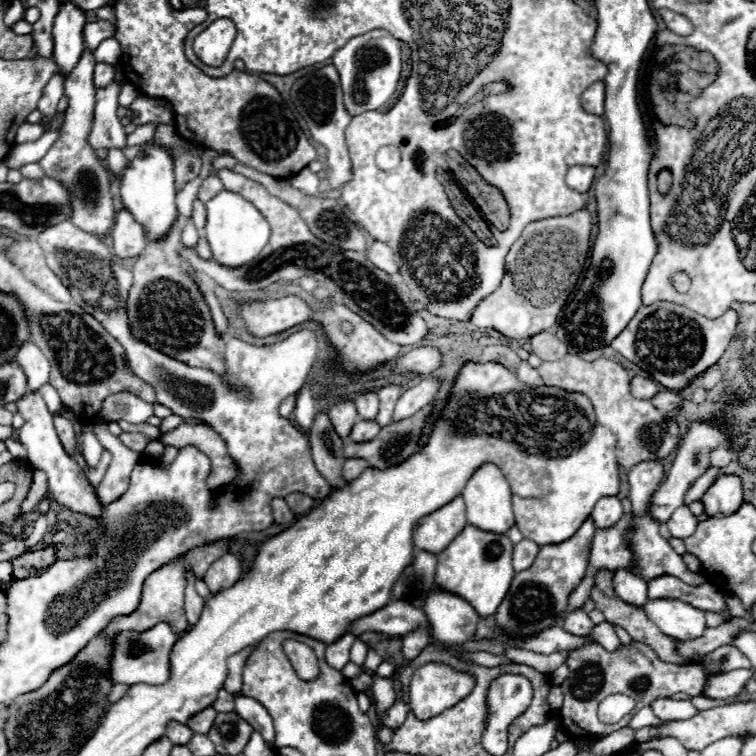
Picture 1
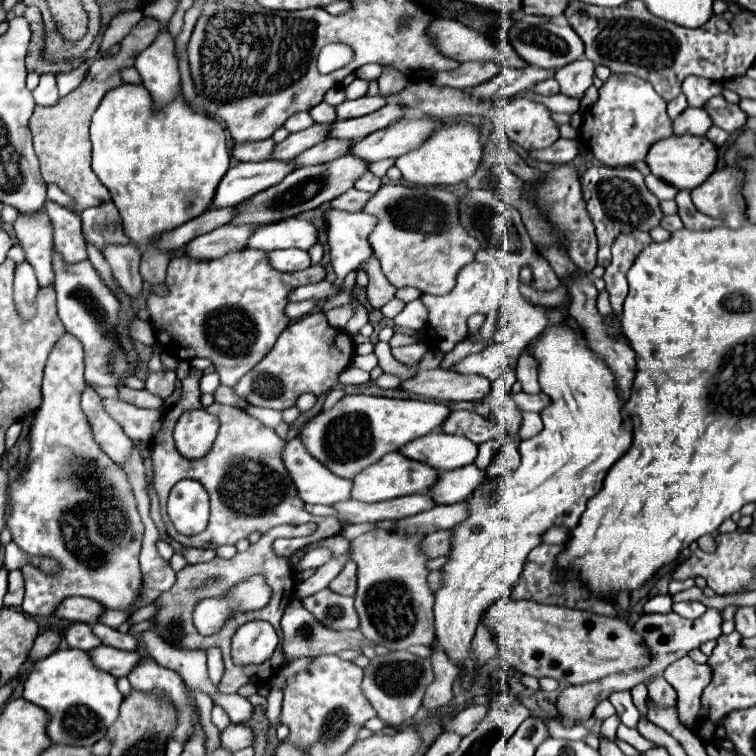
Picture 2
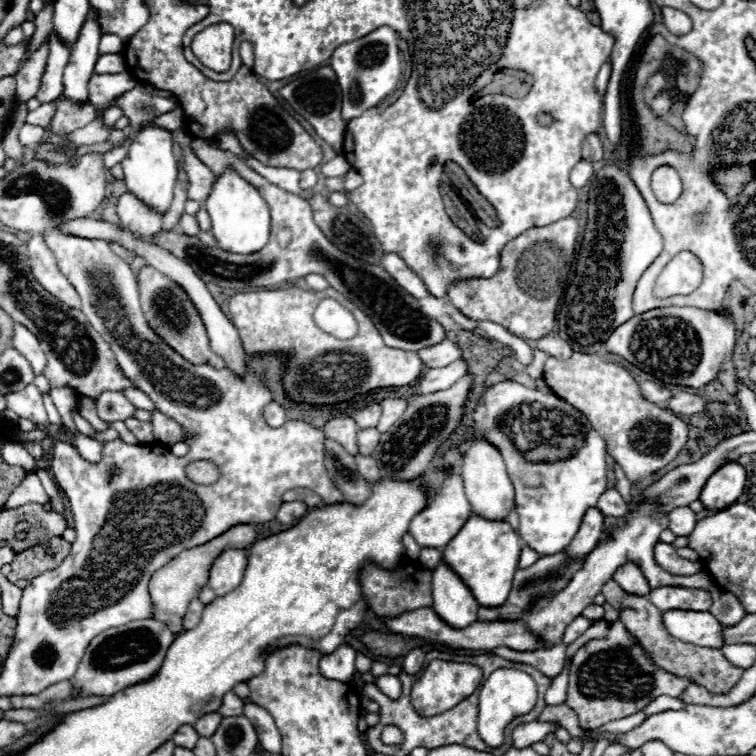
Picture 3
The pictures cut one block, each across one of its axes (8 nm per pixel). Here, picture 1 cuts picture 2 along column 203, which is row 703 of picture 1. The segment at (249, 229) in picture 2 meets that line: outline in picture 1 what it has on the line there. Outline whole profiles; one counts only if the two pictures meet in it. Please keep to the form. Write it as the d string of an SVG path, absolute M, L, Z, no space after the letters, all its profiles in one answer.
M236 696L236 714L240 714L240 718L244 718L256 732L260 732L270 748L274 748L274 724L262 704L258 704L254 698Z

